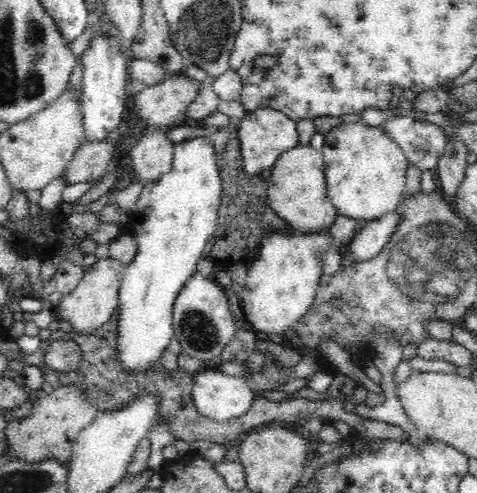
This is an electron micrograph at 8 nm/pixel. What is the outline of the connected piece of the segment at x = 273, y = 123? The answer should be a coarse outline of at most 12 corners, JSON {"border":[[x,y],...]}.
{"border":[[259,108],[240,119],[244,170],[272,169],[299,145],[296,123]]}

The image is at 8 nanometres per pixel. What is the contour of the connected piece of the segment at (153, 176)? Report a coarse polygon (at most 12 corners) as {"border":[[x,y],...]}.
{"border":[[167,128],[148,129],[128,158],[138,183],[172,168]]}

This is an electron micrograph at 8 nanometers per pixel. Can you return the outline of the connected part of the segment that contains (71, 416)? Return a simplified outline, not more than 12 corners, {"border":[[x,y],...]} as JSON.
{"border":[[60,386],[8,424],[16,461],[66,465],[98,413],[81,386]]}

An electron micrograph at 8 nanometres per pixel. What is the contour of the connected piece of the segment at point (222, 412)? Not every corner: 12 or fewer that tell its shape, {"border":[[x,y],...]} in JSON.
{"border":[[220,370],[193,377],[200,415],[228,421],[248,413],[256,395]]}

